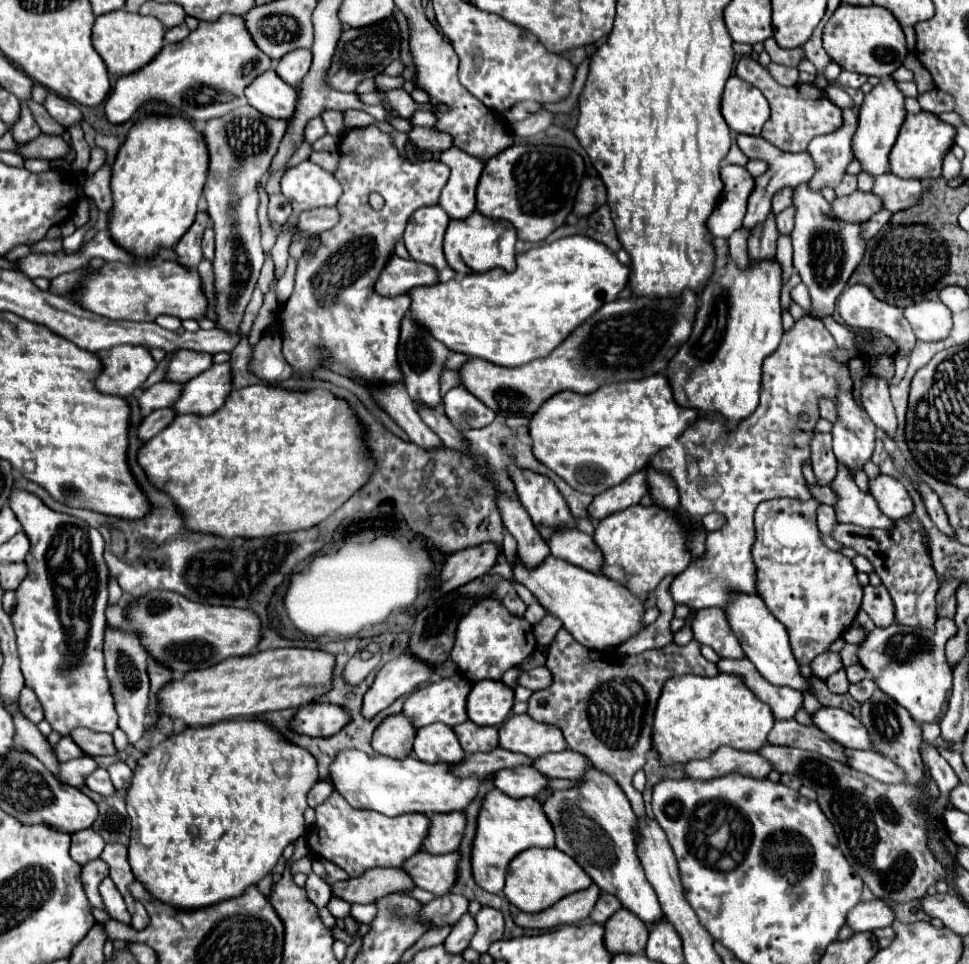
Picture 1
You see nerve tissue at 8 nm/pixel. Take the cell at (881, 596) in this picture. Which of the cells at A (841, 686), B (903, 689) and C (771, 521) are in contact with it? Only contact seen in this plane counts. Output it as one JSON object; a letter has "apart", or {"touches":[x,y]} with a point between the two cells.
{"A":"apart","B":{"touches":[885,626]},"C":{"touches":[862,597]}}

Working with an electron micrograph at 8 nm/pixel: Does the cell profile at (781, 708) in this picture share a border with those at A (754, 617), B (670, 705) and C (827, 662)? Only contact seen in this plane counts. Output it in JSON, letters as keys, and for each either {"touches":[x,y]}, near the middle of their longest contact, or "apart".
{"A":{"touches":[769,680]},"B":{"touches":[751,691]},"C":"apart"}

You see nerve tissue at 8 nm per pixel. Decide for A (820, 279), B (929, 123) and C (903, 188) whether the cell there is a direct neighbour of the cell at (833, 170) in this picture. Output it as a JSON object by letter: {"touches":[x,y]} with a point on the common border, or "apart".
{"A":{"touches":[812,187]},"B":"apart","C":"apart"}

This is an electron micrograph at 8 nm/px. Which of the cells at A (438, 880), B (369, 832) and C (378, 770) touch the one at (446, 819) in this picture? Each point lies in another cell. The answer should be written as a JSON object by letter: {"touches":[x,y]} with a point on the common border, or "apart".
{"A":{"touches":[437,854]},"B":{"touches":[426,833]},"C":{"touches":[446,812]}}

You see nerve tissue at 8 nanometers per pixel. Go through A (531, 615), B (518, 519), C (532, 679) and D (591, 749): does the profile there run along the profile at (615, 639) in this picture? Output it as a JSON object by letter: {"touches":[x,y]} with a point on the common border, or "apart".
{"A":{"touches":[542,605]},"B":{"touches":[528,565]},"C":"apart","D":{"touches":[583,644]}}

